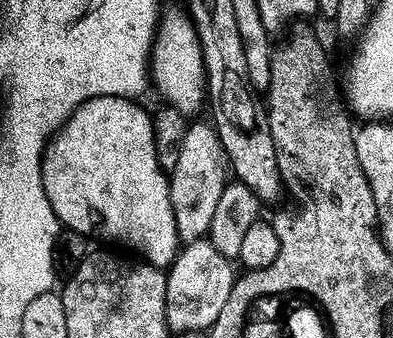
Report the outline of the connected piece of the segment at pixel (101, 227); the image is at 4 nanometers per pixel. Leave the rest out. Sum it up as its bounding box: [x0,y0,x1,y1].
[41,95,179,265]

